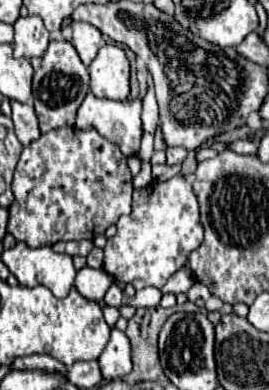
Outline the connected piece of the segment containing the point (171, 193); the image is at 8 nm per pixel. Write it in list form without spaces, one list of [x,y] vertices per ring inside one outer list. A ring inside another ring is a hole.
[[[178,174],[168,182],[152,182],[142,190],[134,190],[132,212],[122,216],[116,228],[116,236],[104,248],[104,268],[136,290],[144,286],[162,288],[188,262],[188,254],[202,244],[202,226],[192,184]]]

